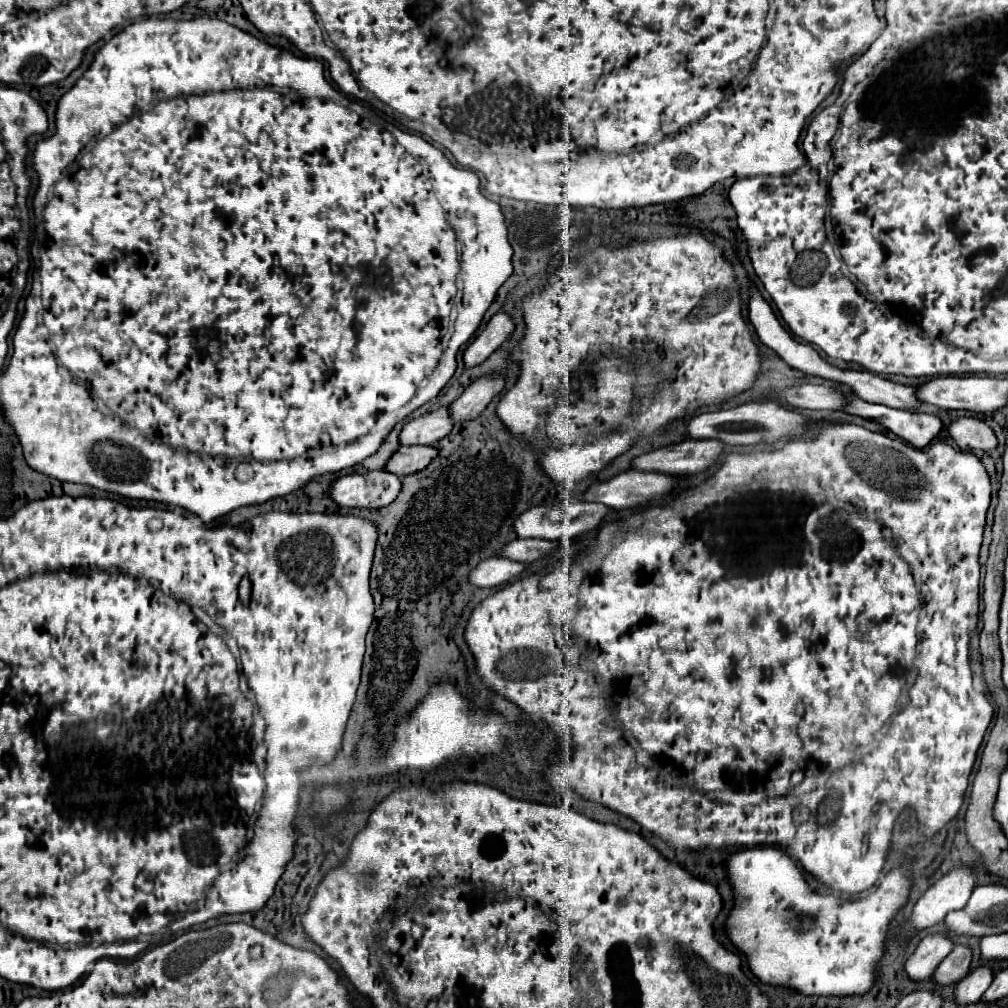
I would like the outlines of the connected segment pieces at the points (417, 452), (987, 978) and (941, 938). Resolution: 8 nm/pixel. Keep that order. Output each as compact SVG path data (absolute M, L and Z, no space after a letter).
M412 445L412 447L400 447L386 463L384 471L394 475L412 475L416 471L422 471L434 457L438 455L438 449L430 445Z
M976 967L972 969L956 987L956 1001L958 1003L976 1003L982 999L984 991L990 987L994 979L994 971L990 967Z
M934 933L924 937L916 951L908 957L906 961L906 973L912 981L924 981L930 979L936 971L936 967L942 963L942 959L954 949L952 939L948 939L946 935Z

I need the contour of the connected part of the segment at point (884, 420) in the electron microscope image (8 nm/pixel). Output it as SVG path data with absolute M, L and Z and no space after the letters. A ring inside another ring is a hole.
M854 397L848 407L848 413L860 415L864 419L874 419L904 441L908 441L914 447L926 447L942 429L942 421L936 415L916 413L916 411L902 411L892 409L886 405L872 405L858 397Z

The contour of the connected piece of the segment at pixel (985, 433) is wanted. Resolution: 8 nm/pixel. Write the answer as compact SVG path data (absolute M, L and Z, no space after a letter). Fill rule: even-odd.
M962 417L950 425L950 435L962 451L992 451L998 447L998 439L984 421L976 417Z

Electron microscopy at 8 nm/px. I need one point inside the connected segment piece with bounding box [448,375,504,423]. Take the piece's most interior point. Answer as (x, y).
(473, 401)

